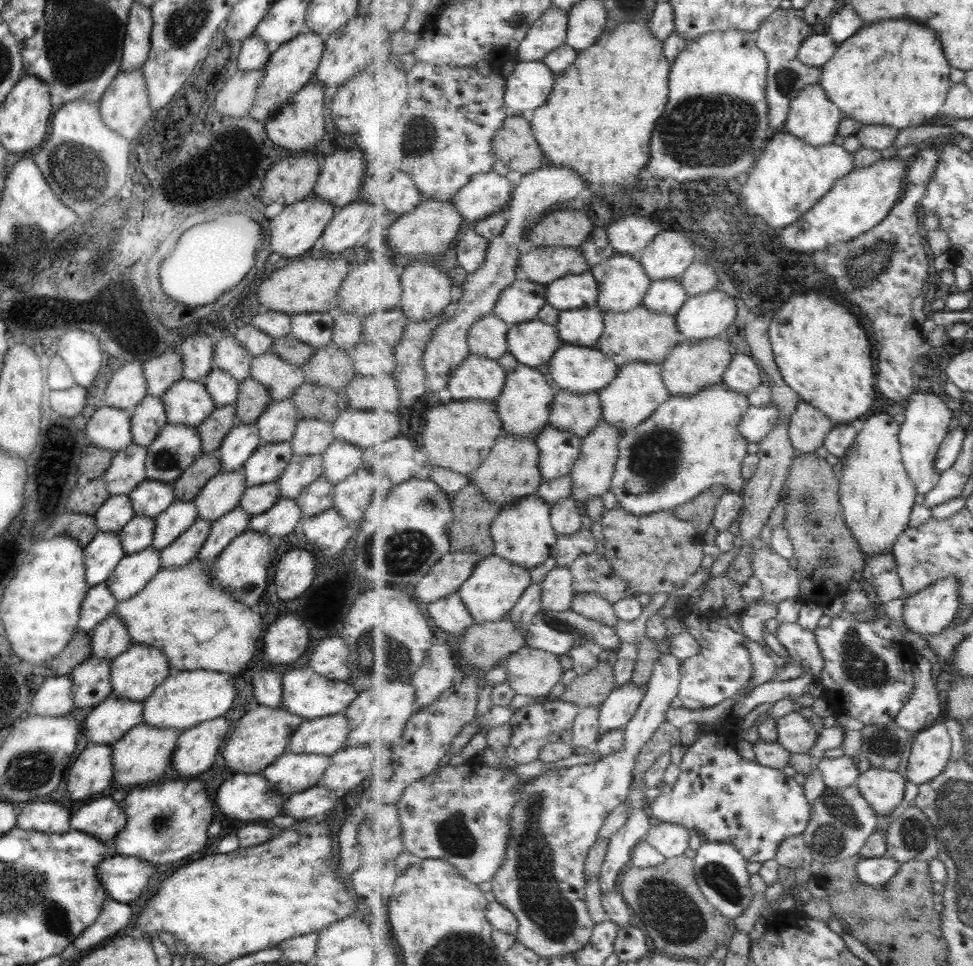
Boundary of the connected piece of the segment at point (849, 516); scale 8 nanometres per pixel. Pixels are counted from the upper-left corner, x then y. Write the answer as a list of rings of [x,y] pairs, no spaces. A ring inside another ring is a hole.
[[[874,414],[859,427],[854,446],[840,459],[840,500],[845,520],[867,557],[892,552],[900,534],[909,527],[917,490],[901,456],[901,424],[889,414]]]

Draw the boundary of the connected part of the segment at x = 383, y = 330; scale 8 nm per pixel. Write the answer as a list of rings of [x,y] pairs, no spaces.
[[[401,308],[368,314],[362,319],[363,341],[388,342],[394,347],[401,342],[408,321]]]

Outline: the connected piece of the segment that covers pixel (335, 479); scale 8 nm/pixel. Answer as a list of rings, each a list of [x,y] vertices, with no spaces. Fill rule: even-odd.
[[[333,440],[321,454],[323,475],[330,483],[337,484],[362,468],[362,449],[341,440]]]

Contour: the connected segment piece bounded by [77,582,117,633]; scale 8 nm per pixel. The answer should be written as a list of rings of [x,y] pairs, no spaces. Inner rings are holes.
[[[104,582],[88,588],[85,598],[81,601],[80,615],[77,623],[77,630],[89,633],[108,614],[115,610],[117,601],[109,592]]]

